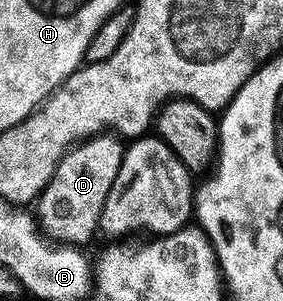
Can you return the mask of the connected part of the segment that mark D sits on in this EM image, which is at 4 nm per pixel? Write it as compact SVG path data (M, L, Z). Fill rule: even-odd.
M111 133L102 134L88 141L79 143L68 151L68 155L60 161L50 184L45 188L38 199L40 214L38 221L40 229L52 239L66 246L77 248L87 247L92 237L97 237L102 220L102 212L106 208L106 200L110 196L110 188L114 188L114 180L118 180L118 172L122 169L122 160L126 146L119 137Z

